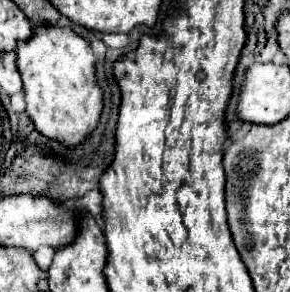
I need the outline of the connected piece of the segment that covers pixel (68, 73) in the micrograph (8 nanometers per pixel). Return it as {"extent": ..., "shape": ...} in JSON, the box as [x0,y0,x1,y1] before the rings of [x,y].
{"extent":[17,26,103,148],"shape":[[[69,26],[37,28],[31,40],[17,46],[17,66],[23,76],[27,114],[35,130],[49,140],[73,148],[97,128],[103,110],[103,90],[95,78],[95,54]]]}

